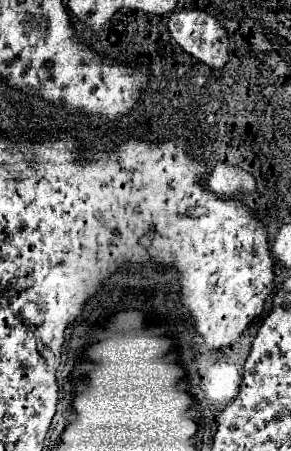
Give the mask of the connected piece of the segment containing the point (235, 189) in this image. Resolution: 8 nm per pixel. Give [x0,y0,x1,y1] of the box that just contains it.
[206,164,254,196]

